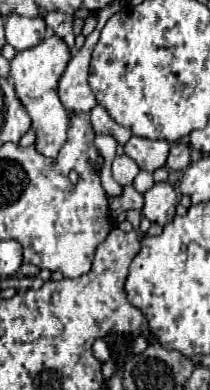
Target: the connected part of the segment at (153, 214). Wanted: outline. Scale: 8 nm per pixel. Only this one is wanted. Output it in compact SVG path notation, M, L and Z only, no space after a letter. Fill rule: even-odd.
M160 182L154 184L154 188L150 188L144 194L146 202L142 208L142 214L150 220L156 222L160 226L172 222L172 218L176 216L176 206L178 206L178 198L174 188L168 182Z

